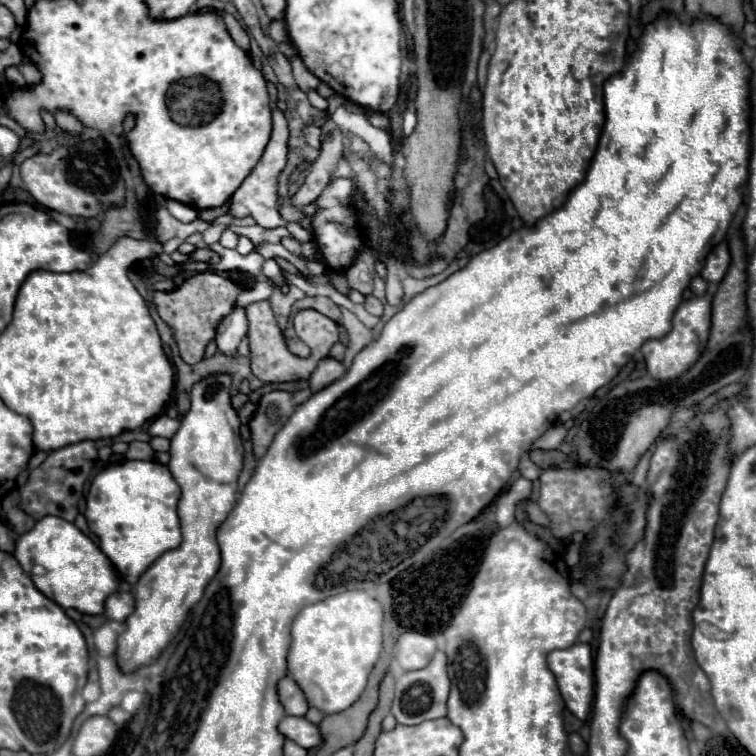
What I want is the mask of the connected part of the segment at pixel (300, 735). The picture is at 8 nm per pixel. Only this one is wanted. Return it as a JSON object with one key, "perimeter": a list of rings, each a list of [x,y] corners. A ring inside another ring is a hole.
{"perimeter":[[[285,716],[279,722],[279,732],[287,740],[295,740],[295,744],[299,744],[301,748],[313,748],[321,742],[319,728],[307,722],[305,718],[297,718],[297,716]]]}

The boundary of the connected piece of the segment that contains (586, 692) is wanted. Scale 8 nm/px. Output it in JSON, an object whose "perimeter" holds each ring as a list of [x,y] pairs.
{"perimeter":[[[589,644],[553,650],[549,654],[549,668],[557,678],[559,692],[565,706],[579,718],[587,720],[593,704],[593,654]]]}

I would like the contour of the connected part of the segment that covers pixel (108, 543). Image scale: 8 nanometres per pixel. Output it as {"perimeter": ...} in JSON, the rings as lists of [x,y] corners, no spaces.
{"perimeter":[[[123,460],[123,462],[112,463],[101,470],[87,494],[87,510],[85,518],[89,524],[89,530],[99,538],[99,546],[103,554],[113,562],[117,568],[121,580],[127,584],[135,584],[135,580],[167,550],[179,546],[179,516],[175,512],[179,504],[179,486],[175,484],[169,468],[165,464],[159,464],[155,460]]]}

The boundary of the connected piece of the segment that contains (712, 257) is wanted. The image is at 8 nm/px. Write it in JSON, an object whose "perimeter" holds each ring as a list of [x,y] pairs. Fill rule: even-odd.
{"perimeter":[[[721,242],[717,244],[711,254],[707,256],[707,262],[705,262],[705,268],[701,270],[701,278],[705,278],[707,282],[721,282],[727,268],[729,268],[729,262],[731,262],[731,256],[729,256],[729,248],[727,248],[727,242]]]}

